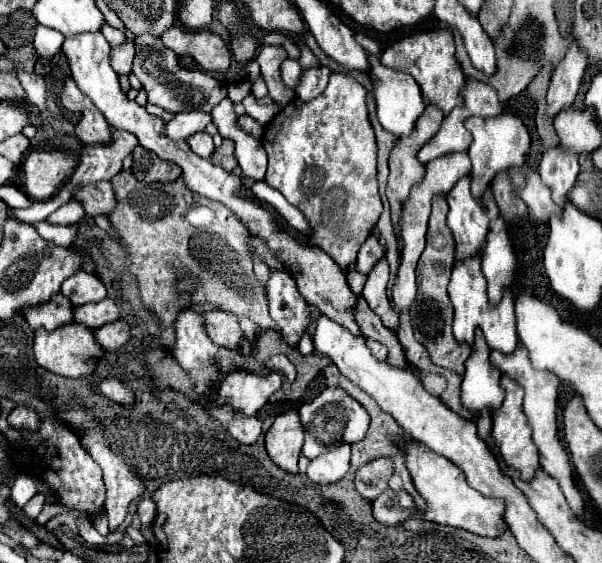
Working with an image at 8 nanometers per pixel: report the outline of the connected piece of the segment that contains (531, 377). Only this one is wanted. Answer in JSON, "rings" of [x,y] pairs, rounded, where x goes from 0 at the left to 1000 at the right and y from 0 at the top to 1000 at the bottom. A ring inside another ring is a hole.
{"rings":[[[862,607],[859,622],[849,625],[849,632],[836,632],[832,625],[826,622],[816,622],[816,643],[836,661],[836,664],[846,664],[849,671],[855,671],[869,693],[872,693],[872,710],[869,710],[869,728],[879,742],[879,753],[885,760],[885,785],[892,789],[895,796],[895,824],[899,831],[919,849],[925,853],[929,867],[935,870],[945,899],[952,902],[952,909],[958,917],[968,913],[968,881],[965,874],[958,870],[955,856],[952,856],[952,835],[949,835],[949,821],[945,821],[945,810],[942,803],[935,799],[929,778],[925,778],[925,686],[929,686],[929,671],[919,664],[919,661],[909,661],[909,657],[889,657],[882,650],[882,639],[879,639],[879,629],[875,629],[875,618]]]}

